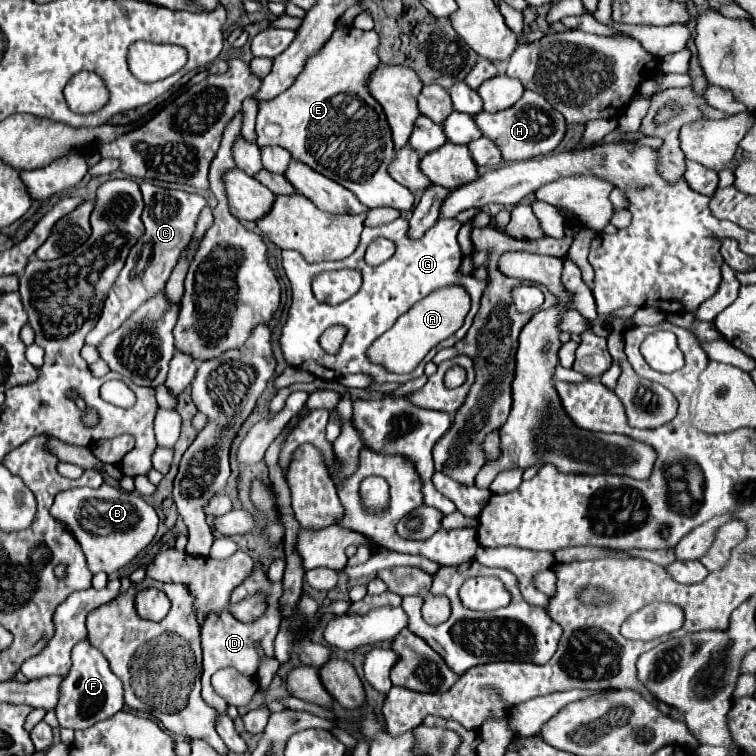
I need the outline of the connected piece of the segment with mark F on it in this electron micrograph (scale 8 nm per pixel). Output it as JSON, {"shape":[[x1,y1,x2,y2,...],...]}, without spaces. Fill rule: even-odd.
{"shape":[[79,643,73,649,73,667,61,685,61,699,55,709,59,725,69,729,87,729,123,709,123,683,111,671,107,659,91,643]]}

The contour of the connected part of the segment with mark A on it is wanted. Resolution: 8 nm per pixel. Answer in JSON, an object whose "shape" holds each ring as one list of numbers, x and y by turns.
{"shape":[[443,287,417,302,405,315,401,315,395,325,385,331,369,349,369,359,381,363,393,373,411,373,419,361,443,339,451,337,469,313,469,295,463,287]]}

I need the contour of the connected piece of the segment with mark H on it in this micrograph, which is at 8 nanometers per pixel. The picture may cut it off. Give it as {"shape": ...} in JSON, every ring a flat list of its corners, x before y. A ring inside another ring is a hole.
{"shape":[[525,91,519,103,515,103,515,107,511,109,503,109,499,113,481,111,479,115,473,115,473,119,481,133,501,149,503,161,525,161,543,157,563,141,567,131,563,115,559,115,559,111,555,111,547,103,547,99,543,99,543,95,535,91]]}

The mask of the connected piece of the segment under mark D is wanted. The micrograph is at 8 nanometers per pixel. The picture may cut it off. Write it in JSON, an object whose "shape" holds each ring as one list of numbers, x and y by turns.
{"shape":[[255,567,253,573,247,577,245,583,241,583,241,587,237,587,231,595,231,605,243,601,245,597,249,597,251,593,265,593,265,603,267,603,267,609,265,613,257,619,257,621,249,621,249,623,243,623,239,619,235,619,229,611,223,611,219,615,207,615,201,623,201,645,203,645,203,699,207,701,207,705,215,707,217,711,225,713,227,709,227,703,225,699,221,699,213,685,211,685,211,675,223,667,235,667,239,669,243,675,249,675,253,677,257,667,259,667,259,657,257,657,257,643,263,647,265,655,273,655,273,639,275,635,279,633,279,625,281,625,281,619,279,619,279,597,281,597,281,583,277,585,271,585,267,575,263,573,261,567]]}

